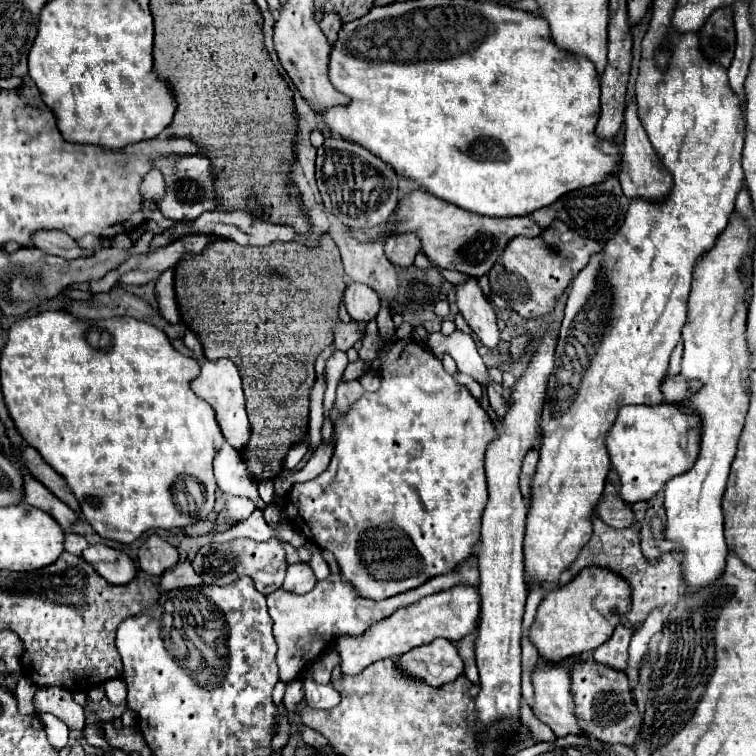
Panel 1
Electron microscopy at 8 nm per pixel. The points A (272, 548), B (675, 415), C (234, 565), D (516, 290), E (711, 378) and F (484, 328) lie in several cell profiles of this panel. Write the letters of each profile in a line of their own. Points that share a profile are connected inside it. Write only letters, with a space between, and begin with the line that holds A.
A C
B
D
E
F

